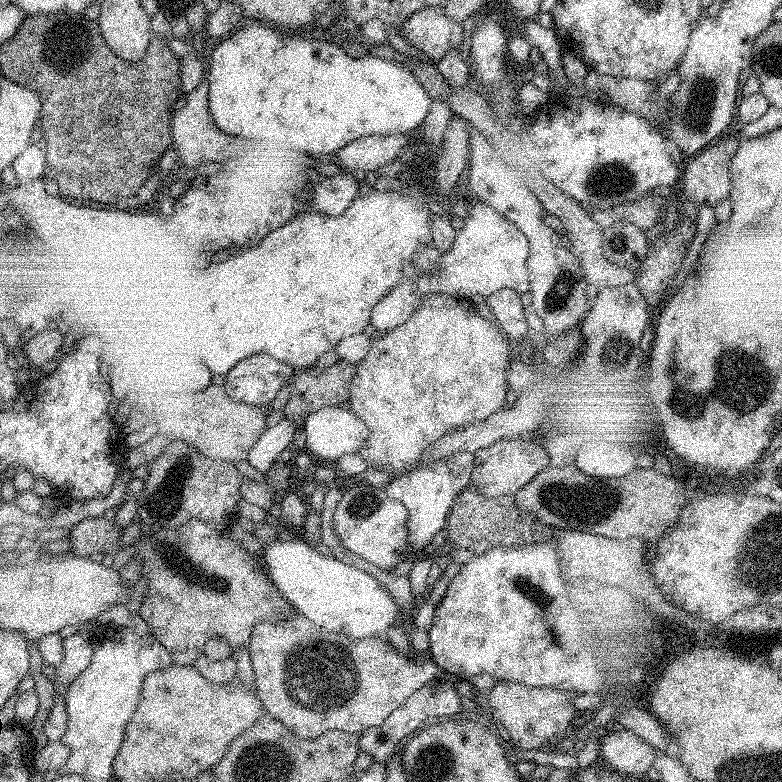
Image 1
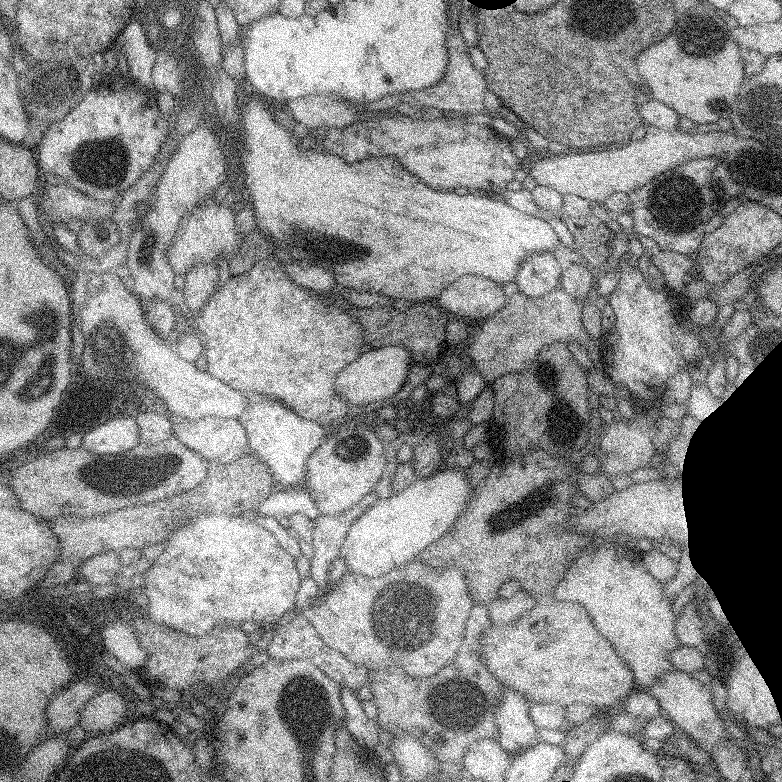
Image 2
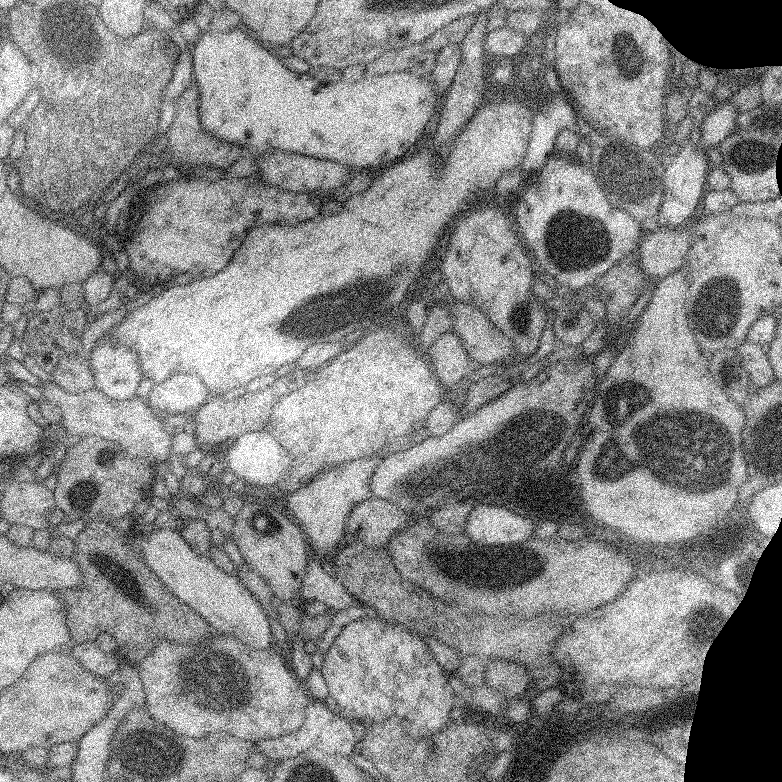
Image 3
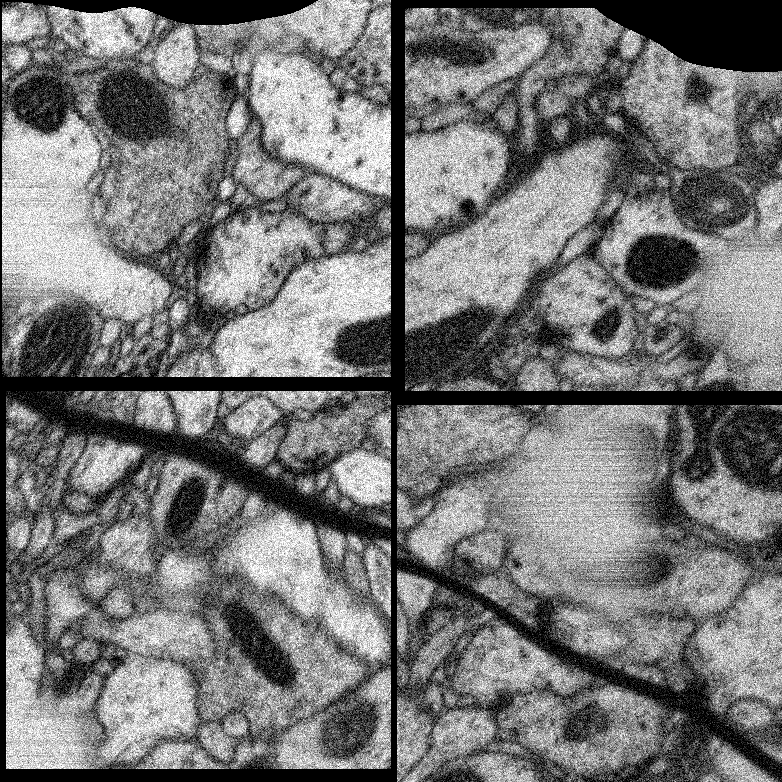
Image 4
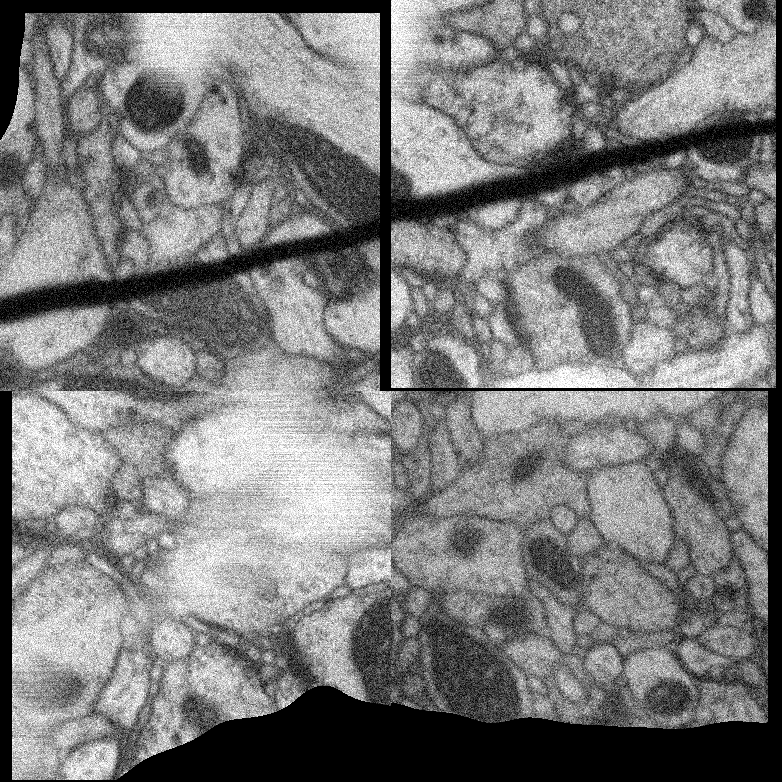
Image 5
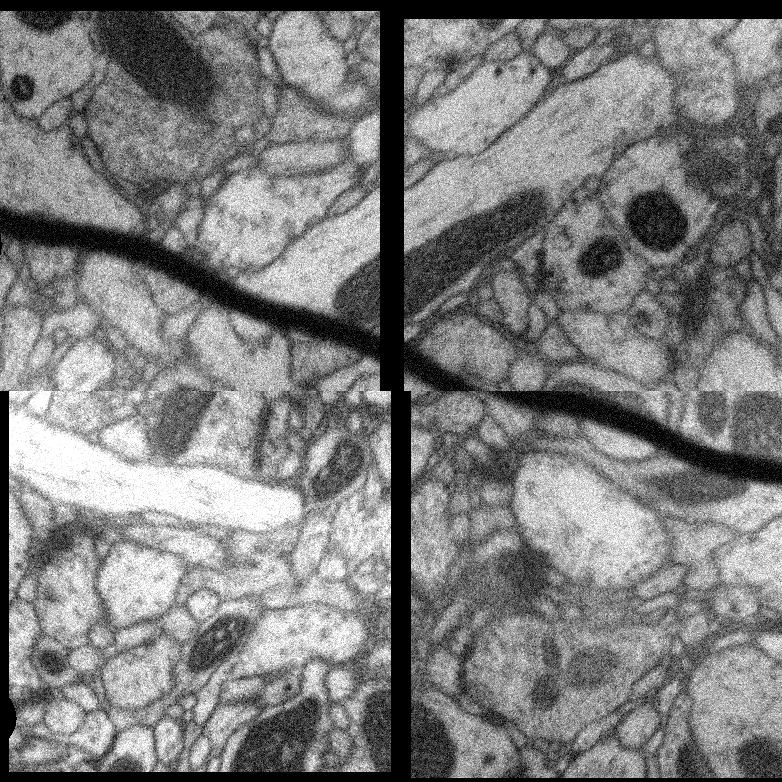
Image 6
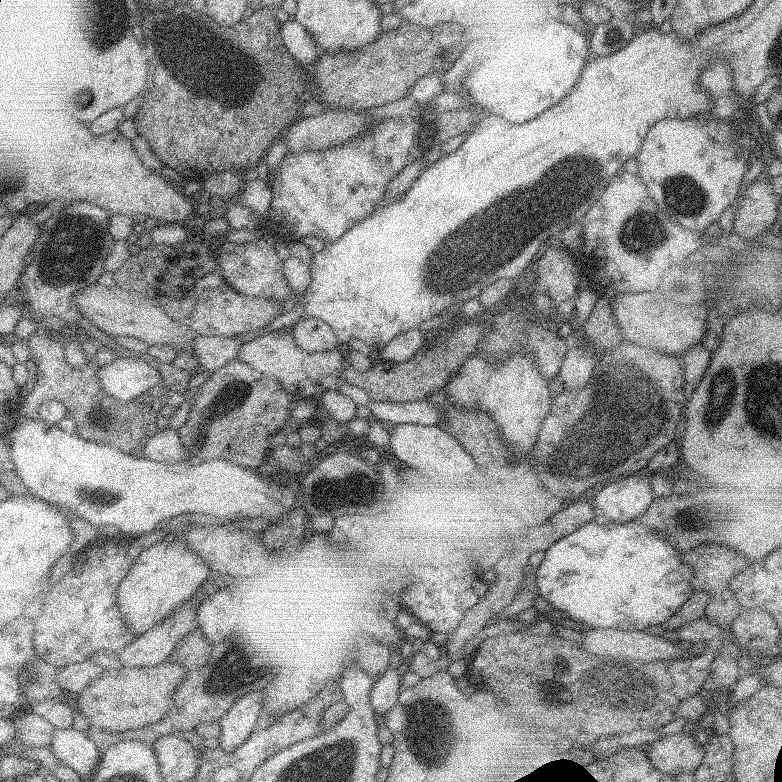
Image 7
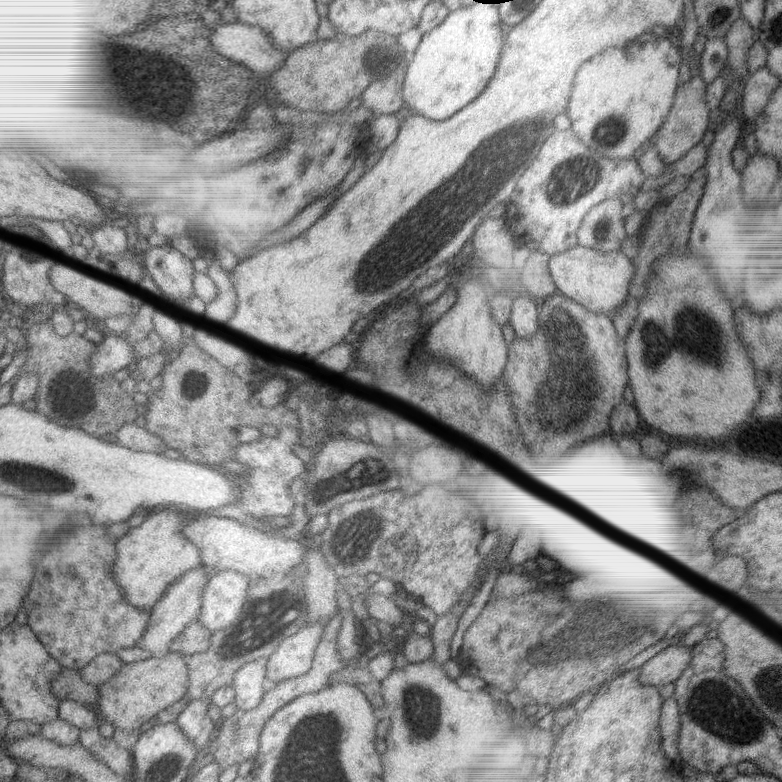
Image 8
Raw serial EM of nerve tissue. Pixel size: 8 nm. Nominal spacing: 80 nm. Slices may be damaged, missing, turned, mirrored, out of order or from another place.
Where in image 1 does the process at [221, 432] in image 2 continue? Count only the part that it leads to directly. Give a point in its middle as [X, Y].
[501, 471]

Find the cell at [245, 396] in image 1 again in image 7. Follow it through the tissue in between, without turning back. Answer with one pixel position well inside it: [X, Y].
[315, 335]

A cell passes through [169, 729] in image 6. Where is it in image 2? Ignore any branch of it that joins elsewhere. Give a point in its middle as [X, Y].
[530, 771]

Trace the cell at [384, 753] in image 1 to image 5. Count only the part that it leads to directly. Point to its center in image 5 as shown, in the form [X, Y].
[368, 567]

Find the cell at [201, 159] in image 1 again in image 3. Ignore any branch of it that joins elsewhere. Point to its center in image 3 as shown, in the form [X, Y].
[188, 141]

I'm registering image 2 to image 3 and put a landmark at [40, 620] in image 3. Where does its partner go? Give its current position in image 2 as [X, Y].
[584, 575]

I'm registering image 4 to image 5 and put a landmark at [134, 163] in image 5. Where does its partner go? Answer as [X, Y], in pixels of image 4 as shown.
[686, 303]

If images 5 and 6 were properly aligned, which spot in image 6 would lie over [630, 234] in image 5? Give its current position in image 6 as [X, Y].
[131, 349]

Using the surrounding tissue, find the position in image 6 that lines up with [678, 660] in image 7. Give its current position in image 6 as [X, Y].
[655, 624]

